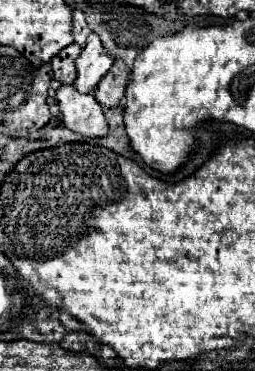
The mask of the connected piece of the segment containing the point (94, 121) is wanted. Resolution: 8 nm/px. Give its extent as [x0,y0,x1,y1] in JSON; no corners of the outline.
[57,86,107,138]

